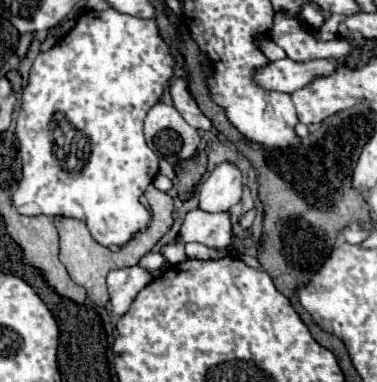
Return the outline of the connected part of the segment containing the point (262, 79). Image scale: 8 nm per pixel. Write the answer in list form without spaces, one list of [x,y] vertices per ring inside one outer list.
[[[289,58],[271,62],[265,70],[257,72],[259,86],[265,86],[265,90],[277,90],[277,92],[295,92],[299,88],[305,88],[317,78],[333,76],[341,64],[335,58],[317,58],[309,62],[295,62]]]

